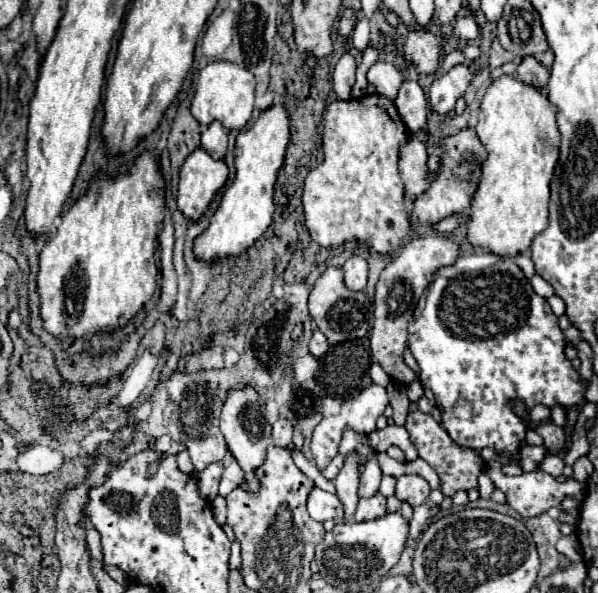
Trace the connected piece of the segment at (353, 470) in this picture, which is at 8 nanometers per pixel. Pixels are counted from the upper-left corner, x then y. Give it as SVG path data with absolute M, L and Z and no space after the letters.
M350 453L344 459L344 467L338 473L338 477L334 479L334 485L338 491L338 499L344 505L346 519L352 519L354 511L356 511L356 503L358 503L358 495L356 495L356 489L358 489L358 455L356 453Z

